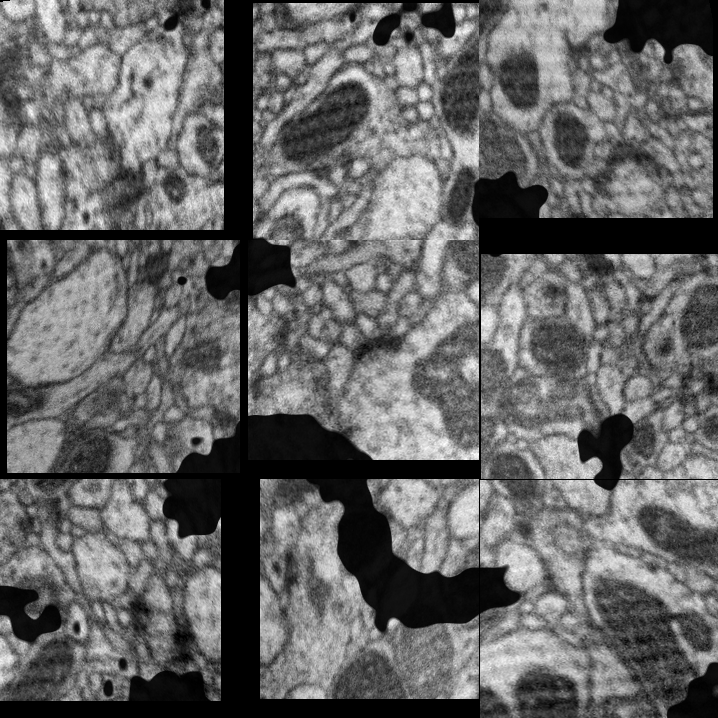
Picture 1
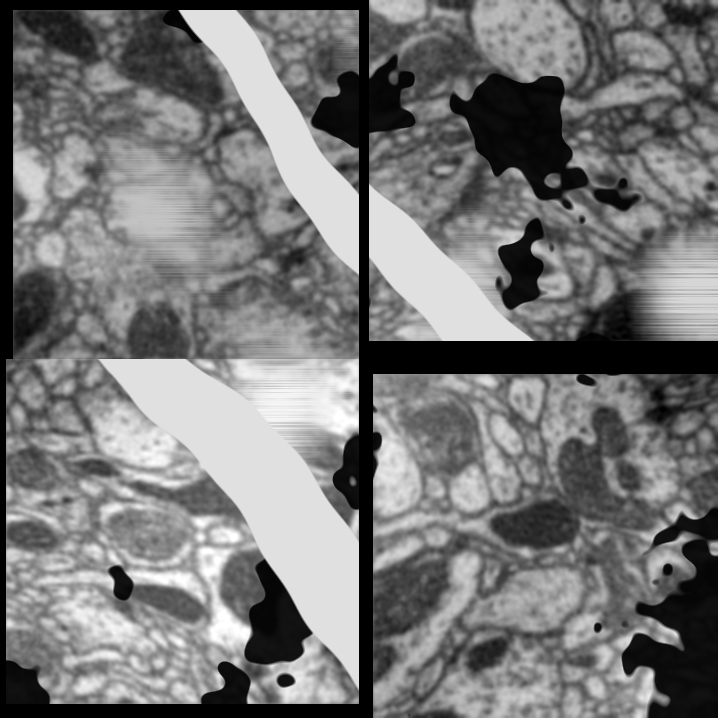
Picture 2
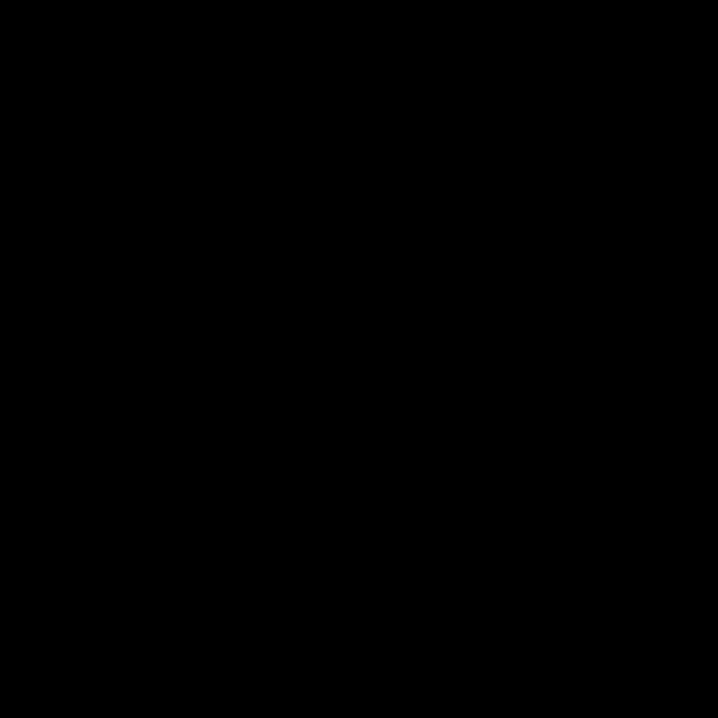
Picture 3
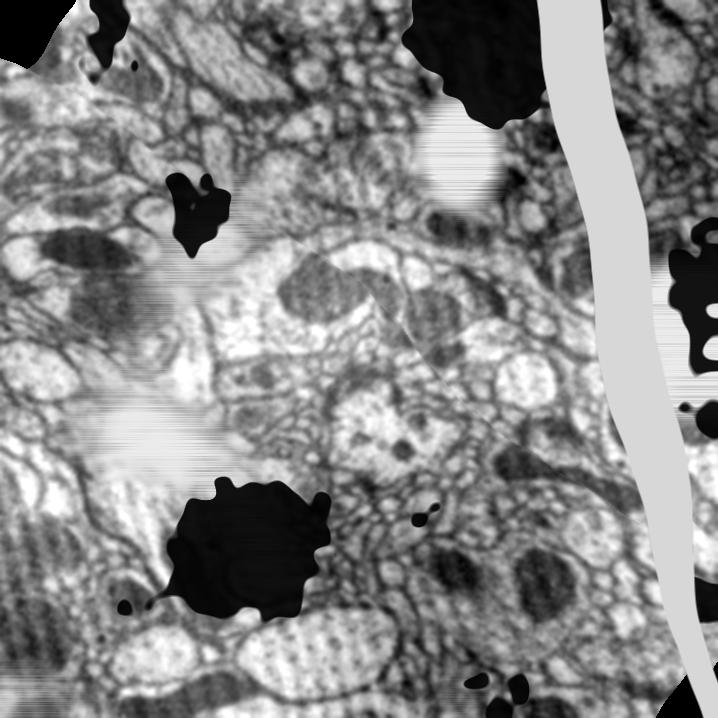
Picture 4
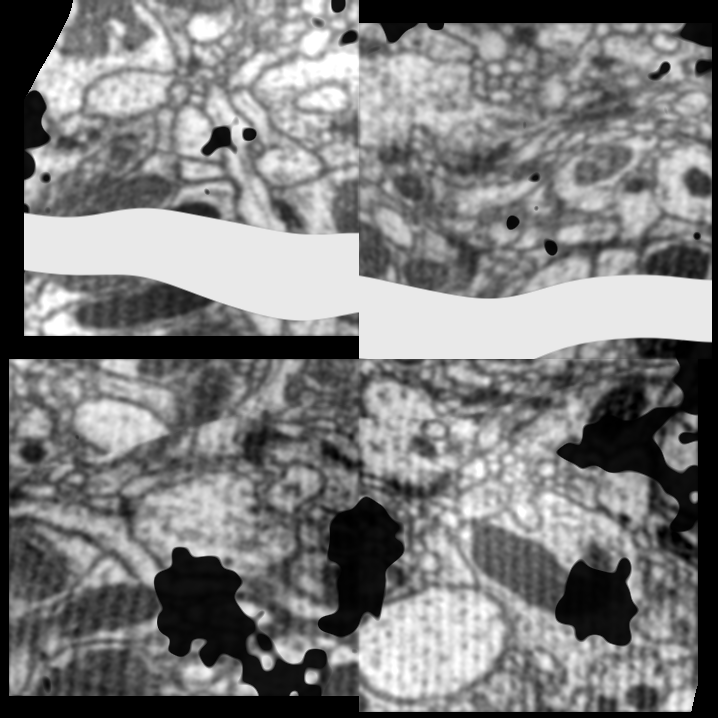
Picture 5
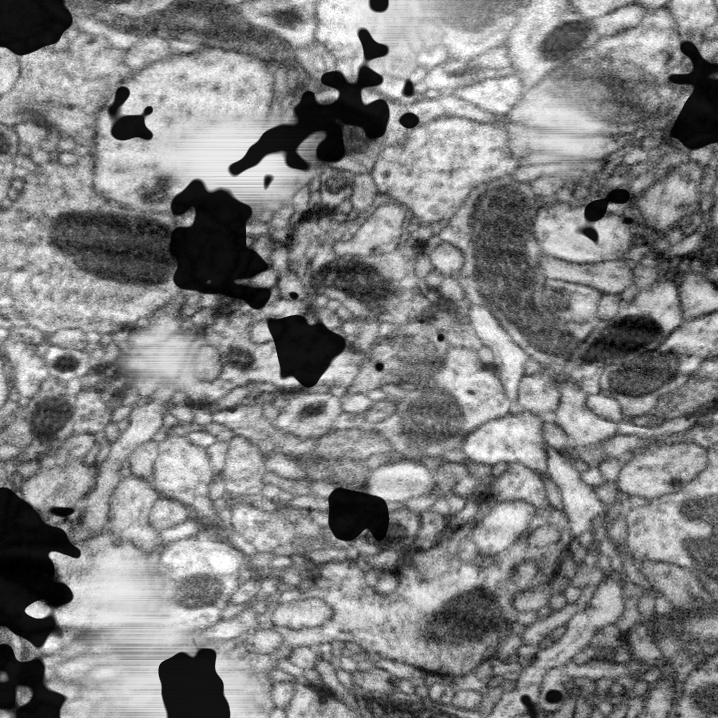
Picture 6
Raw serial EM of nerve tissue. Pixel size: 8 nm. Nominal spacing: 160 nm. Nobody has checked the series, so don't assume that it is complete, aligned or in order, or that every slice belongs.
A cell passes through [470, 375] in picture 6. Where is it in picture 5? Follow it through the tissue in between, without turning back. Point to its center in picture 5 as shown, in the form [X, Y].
[356, 219]

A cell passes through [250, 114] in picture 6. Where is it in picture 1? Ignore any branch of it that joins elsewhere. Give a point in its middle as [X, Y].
[70, 327]

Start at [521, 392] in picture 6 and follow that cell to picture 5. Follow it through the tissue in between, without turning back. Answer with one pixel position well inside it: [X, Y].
[202, 208]

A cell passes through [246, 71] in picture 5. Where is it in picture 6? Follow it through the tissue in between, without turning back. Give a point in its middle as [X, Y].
[579, 505]

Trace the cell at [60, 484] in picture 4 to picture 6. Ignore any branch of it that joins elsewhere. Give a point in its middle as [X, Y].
[497, 96]

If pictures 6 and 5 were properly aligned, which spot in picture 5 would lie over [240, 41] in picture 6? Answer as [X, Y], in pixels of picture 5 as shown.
[384, 688]

